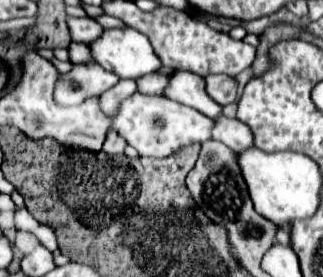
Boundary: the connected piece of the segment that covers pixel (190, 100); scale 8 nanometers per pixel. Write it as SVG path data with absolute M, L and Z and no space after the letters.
M177 70L173 74L173 78L169 80L165 96L179 102L179 104L185 104L185 106L191 106L191 108L199 110L201 114L205 114L209 118L217 118L221 114L221 110L223 110L205 92L205 78L201 78L201 76L193 74L193 72Z

